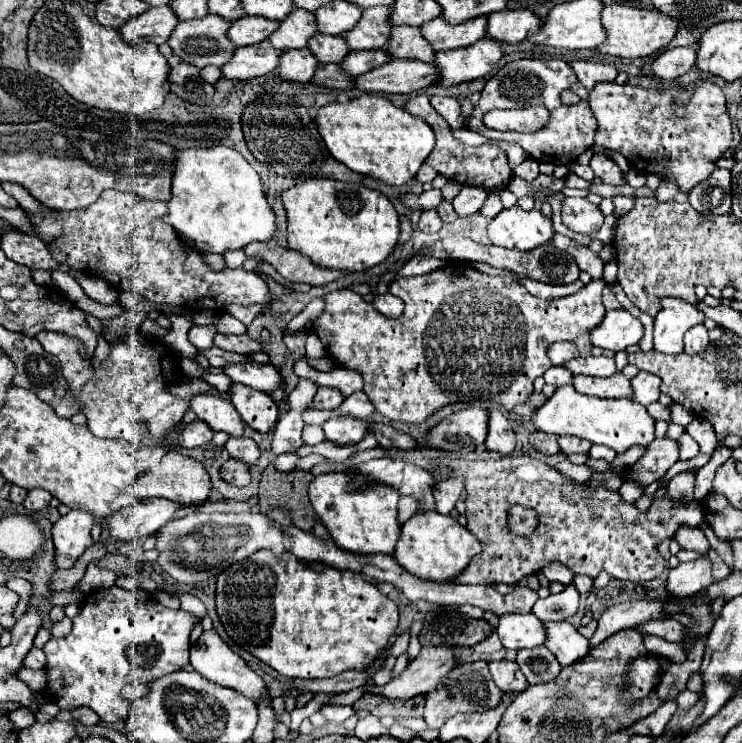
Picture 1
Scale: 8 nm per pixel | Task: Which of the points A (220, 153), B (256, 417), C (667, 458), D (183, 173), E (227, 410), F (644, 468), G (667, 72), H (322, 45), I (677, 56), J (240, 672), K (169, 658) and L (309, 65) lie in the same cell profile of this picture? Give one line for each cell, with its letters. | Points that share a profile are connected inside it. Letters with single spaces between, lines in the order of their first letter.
A D
B
C F
E
G I
H
J
K
L

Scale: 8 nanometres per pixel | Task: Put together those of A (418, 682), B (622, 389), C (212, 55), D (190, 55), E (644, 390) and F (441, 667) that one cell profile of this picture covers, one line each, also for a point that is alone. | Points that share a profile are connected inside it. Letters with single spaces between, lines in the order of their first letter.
A F
B
C D
E

